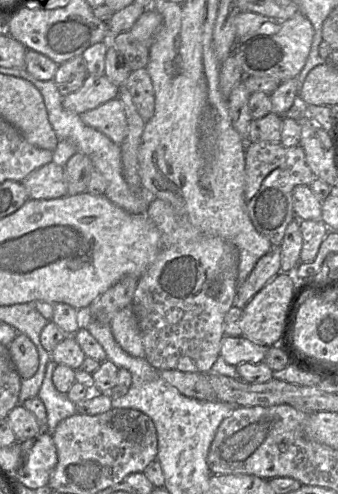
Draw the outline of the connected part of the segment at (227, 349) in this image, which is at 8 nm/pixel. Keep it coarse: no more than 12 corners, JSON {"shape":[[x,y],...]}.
{"shape":[[224,336],[228,364],[263,362],[269,347],[243,336]]}

